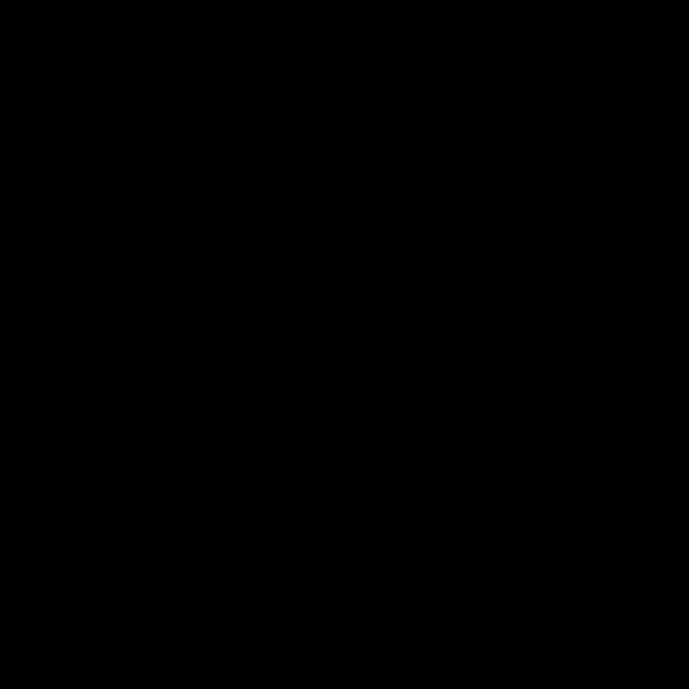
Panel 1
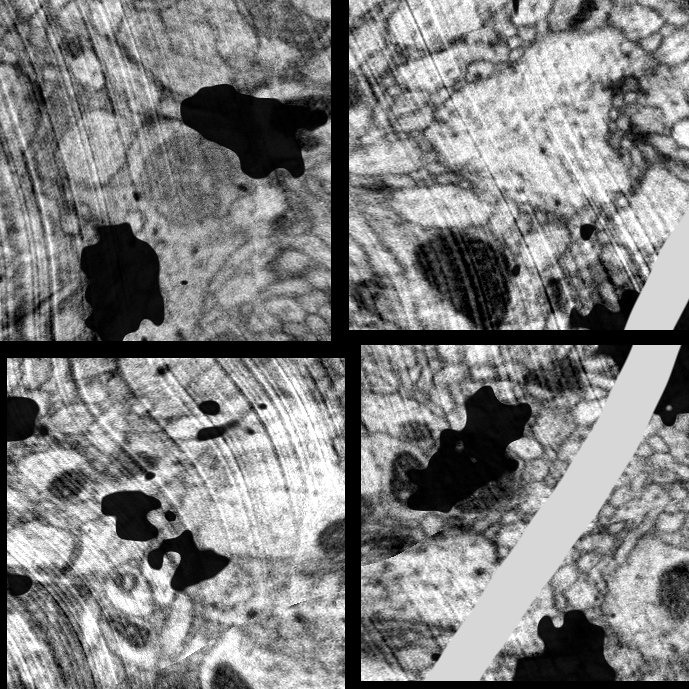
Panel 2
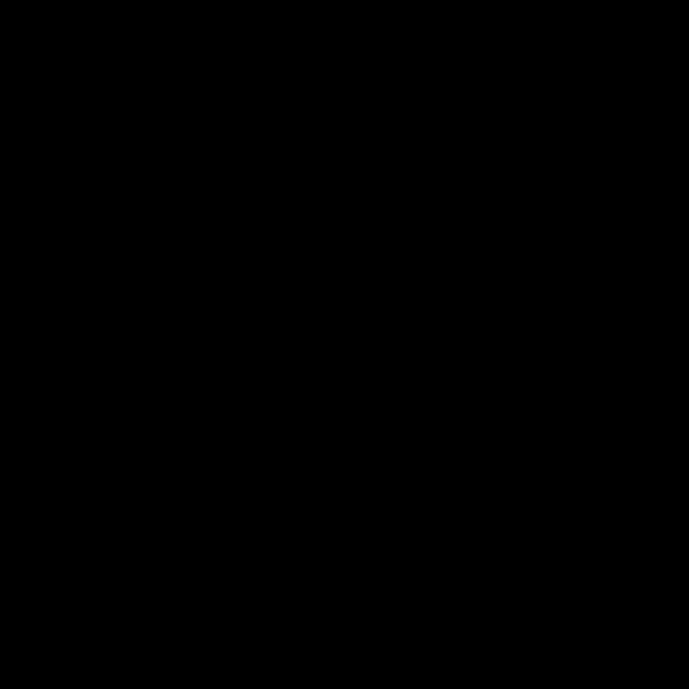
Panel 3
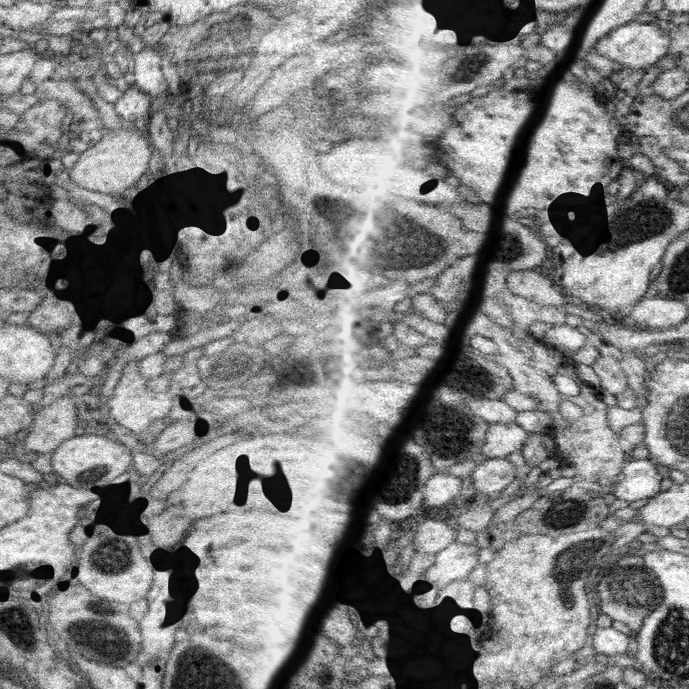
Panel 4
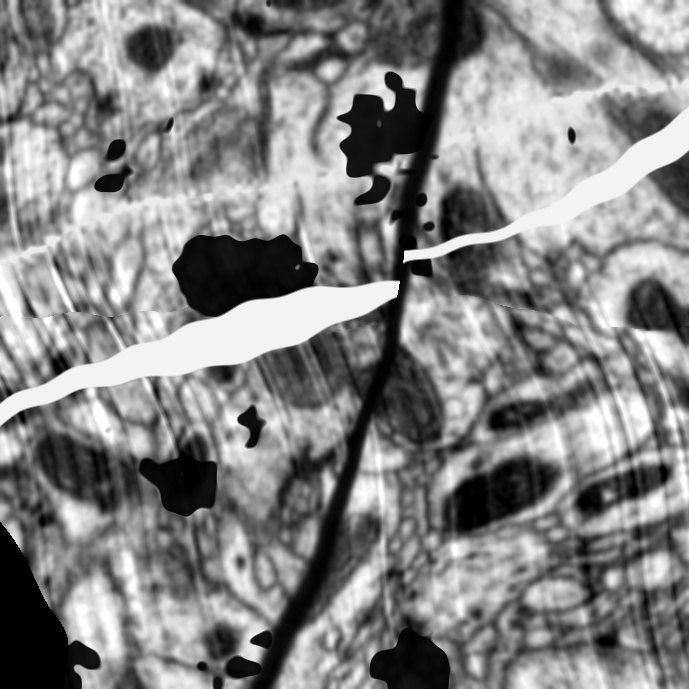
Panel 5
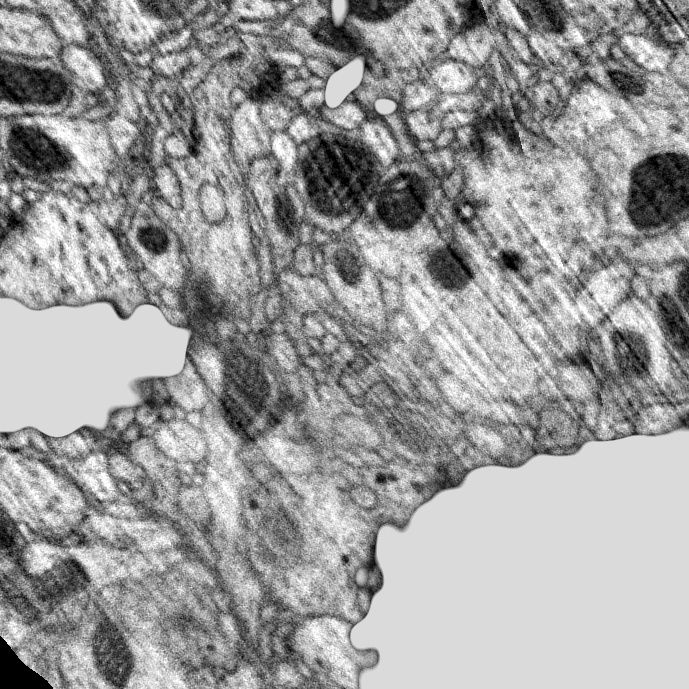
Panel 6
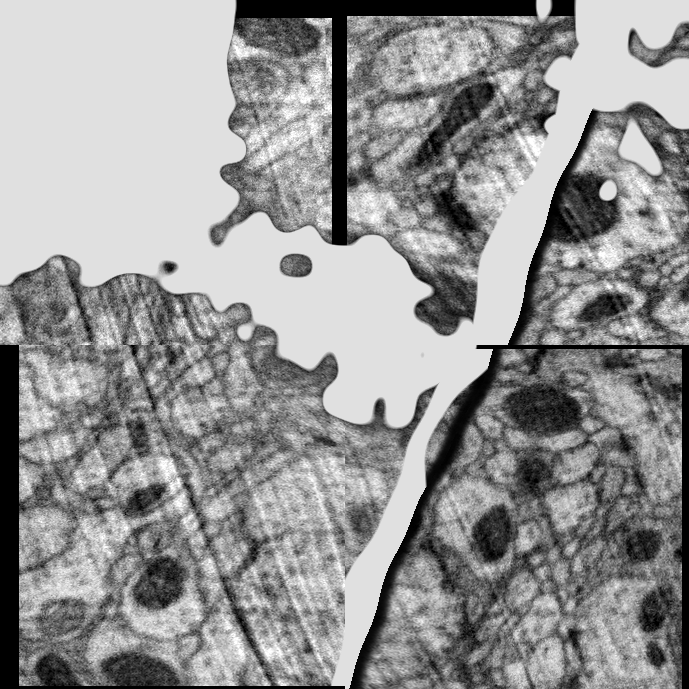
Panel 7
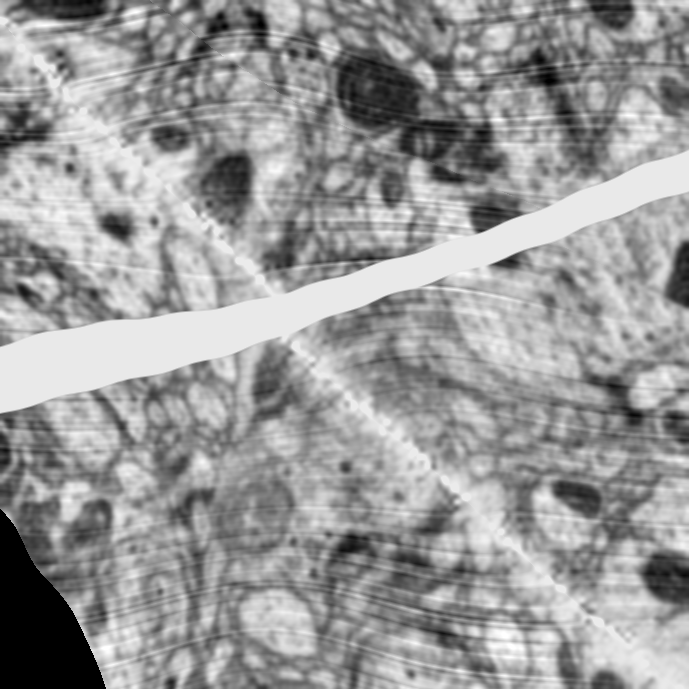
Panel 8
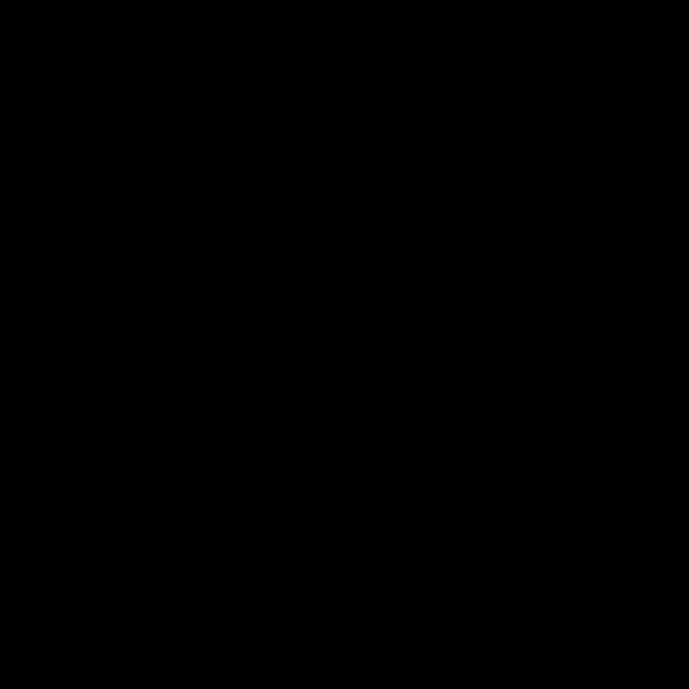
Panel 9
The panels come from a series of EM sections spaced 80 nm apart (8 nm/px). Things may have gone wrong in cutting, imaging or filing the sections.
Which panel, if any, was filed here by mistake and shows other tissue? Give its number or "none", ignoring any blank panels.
5

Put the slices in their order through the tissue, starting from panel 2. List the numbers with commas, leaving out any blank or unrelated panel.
2, 8, 6, 4, 7

